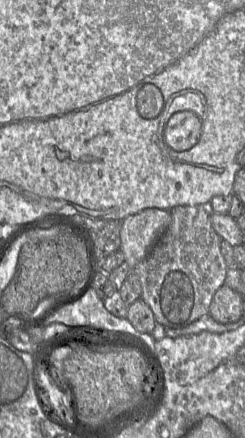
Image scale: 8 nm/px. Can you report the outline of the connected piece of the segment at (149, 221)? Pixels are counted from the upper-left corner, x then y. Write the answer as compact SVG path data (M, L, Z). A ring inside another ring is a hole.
M147 208L121 221L120 250L132 270L144 260L171 224L170 211Z

